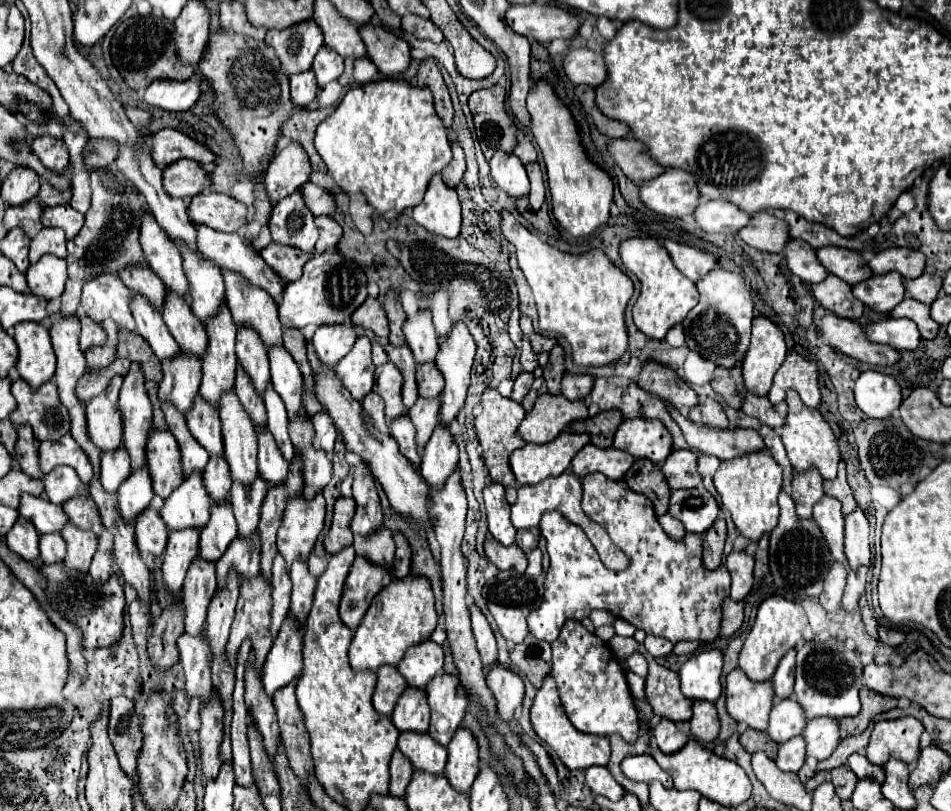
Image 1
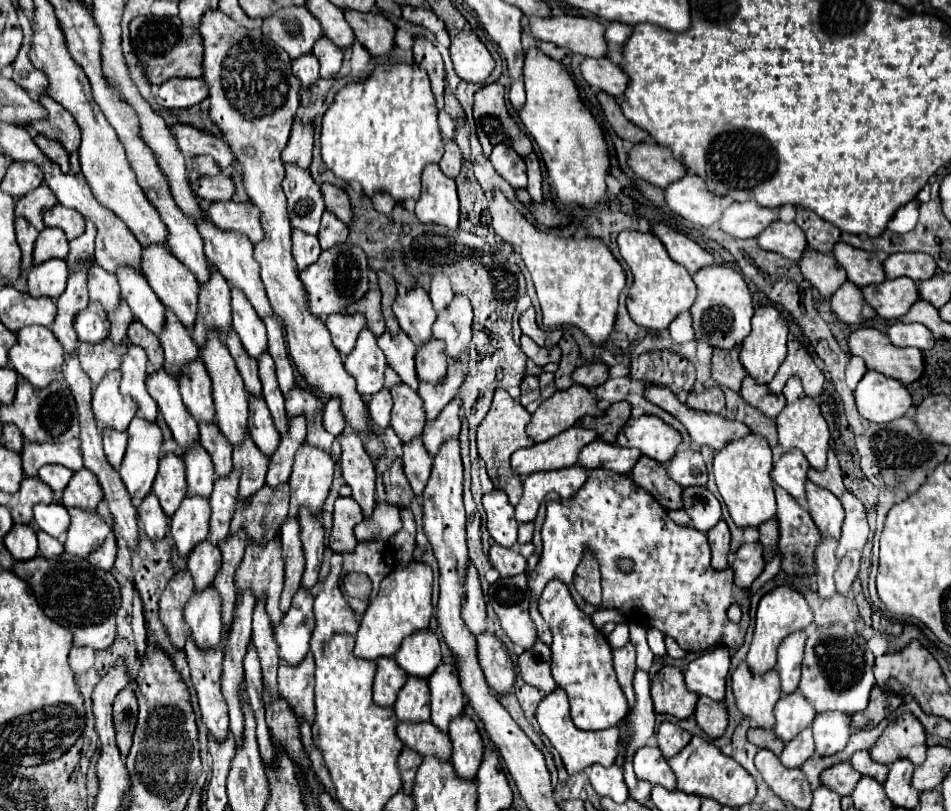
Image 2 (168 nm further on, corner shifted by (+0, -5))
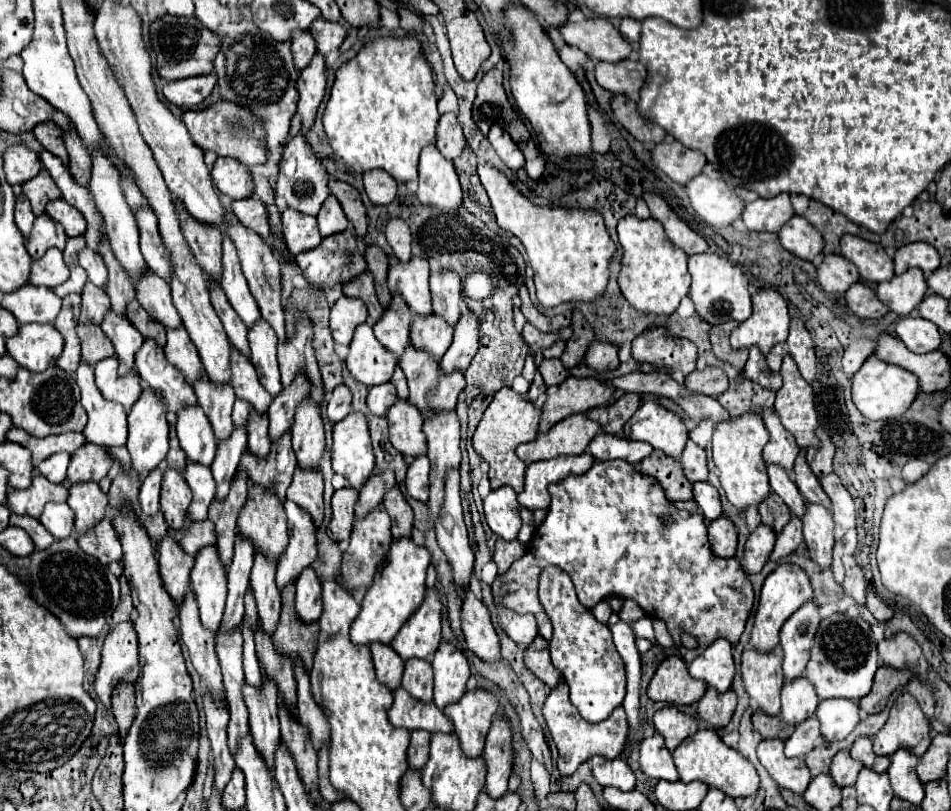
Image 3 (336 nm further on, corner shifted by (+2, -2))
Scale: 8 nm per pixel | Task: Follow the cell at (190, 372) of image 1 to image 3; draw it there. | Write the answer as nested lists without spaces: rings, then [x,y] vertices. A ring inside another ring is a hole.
[[[146,269],[146,277],[138,281],[136,287],[136,299],[138,303],[162,325],[166,327],[180,327],[180,315],[176,307],[172,305],[172,295],[170,295],[170,285],[162,281],[162,277],[154,277],[150,269]]]

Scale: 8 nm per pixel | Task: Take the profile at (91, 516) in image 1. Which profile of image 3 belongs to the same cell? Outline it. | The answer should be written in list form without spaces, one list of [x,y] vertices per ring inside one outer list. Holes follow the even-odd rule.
[[[88,443],[78,449],[78,453],[72,453],[70,465],[68,465],[68,481],[70,483],[82,483],[82,481],[100,481],[106,477],[108,469],[112,467],[110,457],[106,457],[106,447]]]

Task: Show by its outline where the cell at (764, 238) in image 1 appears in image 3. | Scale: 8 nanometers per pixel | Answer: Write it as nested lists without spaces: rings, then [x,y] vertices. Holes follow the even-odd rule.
[[[798,215],[792,217],[778,235],[784,249],[808,261],[812,261],[824,249],[822,235],[818,233],[818,229],[814,229],[804,217],[798,217]]]

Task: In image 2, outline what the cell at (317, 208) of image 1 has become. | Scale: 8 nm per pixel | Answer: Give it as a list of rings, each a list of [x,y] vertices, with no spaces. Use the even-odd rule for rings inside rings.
[[[322,184],[322,198],[324,198],[324,206],[328,212],[332,212],[342,222],[350,224],[350,220],[352,220],[350,200],[342,188],[332,186],[332,184]]]

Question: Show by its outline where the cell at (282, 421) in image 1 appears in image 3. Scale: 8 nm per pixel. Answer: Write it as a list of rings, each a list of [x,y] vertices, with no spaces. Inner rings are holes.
[[[258,321],[254,329],[248,329],[248,343],[250,343],[250,361],[254,363],[260,383],[264,389],[274,397],[282,391],[280,383],[280,371],[276,361],[276,343],[278,337],[274,337],[274,329],[266,325],[266,321]]]

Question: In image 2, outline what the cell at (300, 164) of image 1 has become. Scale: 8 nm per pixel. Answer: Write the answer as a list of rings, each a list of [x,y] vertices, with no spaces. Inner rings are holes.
[[[312,124],[292,126],[292,136],[282,152],[282,162],[284,166],[296,164],[298,168],[310,168],[310,158],[312,158],[312,144],[314,144],[314,128]]]

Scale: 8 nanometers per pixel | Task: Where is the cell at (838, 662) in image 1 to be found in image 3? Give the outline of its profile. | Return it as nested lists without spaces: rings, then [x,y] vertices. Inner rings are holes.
[[[834,613],[822,619],[820,629],[814,637],[812,657],[806,665],[806,679],[814,683],[820,701],[830,697],[846,697],[858,703],[870,691],[876,669],[876,641],[872,637],[868,621],[860,617],[852,619],[844,613]]]

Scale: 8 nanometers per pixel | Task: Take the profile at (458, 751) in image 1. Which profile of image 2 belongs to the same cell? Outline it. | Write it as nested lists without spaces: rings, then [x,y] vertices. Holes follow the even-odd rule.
[[[458,716],[450,722],[448,736],[452,740],[452,766],[456,774],[464,780],[474,780],[484,750],[476,724],[466,716]]]

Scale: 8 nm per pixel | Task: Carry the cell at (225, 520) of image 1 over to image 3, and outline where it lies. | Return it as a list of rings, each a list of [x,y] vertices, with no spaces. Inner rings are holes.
[[[234,429],[234,433],[222,441],[216,449],[216,457],[210,465],[212,475],[216,479],[216,497],[224,499],[230,489],[230,479],[234,477],[238,469],[238,461],[246,449],[246,431],[244,429]]]

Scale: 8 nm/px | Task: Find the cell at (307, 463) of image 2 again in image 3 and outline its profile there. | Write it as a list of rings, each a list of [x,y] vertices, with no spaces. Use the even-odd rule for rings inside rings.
[[[306,397],[292,423],[292,447],[300,467],[318,467],[324,453],[324,423],[318,405]]]

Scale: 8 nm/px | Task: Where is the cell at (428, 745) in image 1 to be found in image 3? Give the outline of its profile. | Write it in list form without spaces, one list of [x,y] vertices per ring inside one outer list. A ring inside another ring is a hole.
[[[402,687],[394,691],[394,705],[388,711],[388,719],[394,727],[404,727],[408,731],[424,729],[428,733],[450,733],[454,727],[450,719],[430,701],[414,701]]]

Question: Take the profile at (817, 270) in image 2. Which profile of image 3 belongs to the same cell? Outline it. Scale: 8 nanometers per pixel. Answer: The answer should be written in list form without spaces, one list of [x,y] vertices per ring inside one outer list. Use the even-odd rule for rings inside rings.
[[[824,255],[824,261],[818,267],[818,285],[826,293],[846,293],[846,289],[858,281],[858,269],[854,269],[850,261],[842,255]]]

